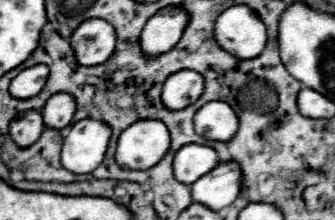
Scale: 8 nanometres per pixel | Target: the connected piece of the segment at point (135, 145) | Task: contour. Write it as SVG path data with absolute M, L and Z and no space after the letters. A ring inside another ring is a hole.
M138 120L120 134L116 162L122 168L148 170L164 158L168 148L170 132L160 120Z

